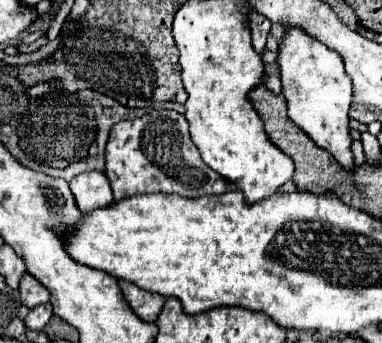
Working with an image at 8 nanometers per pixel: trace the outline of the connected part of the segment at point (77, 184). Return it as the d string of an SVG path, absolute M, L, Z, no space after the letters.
M83 172L69 182L69 188L83 214L91 214L113 204L111 184L105 172Z

